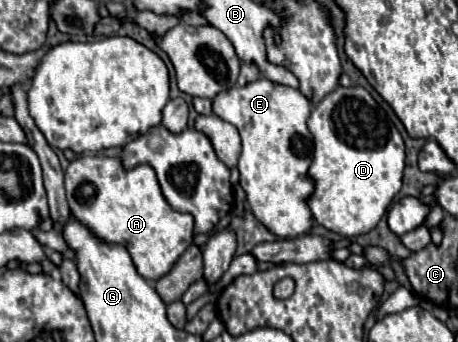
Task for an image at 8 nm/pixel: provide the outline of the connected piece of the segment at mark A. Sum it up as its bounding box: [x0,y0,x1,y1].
[65,154,193,280]

